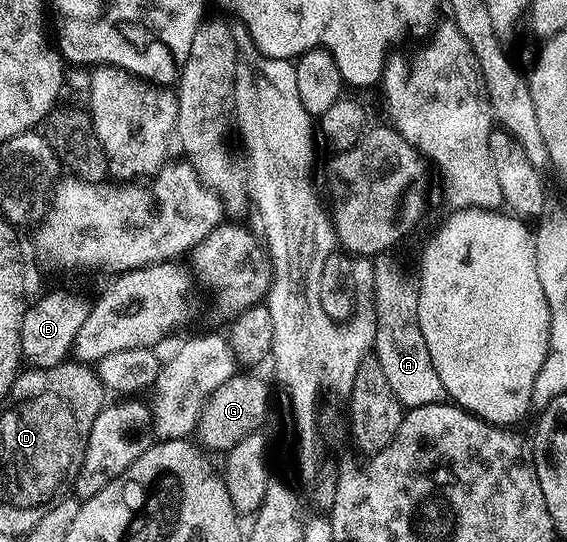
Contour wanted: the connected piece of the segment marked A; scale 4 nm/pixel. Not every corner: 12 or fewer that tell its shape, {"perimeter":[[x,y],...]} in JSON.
{"perimeter":[[372,257],[372,351],[406,409],[446,399],[417,321],[418,285]]}

